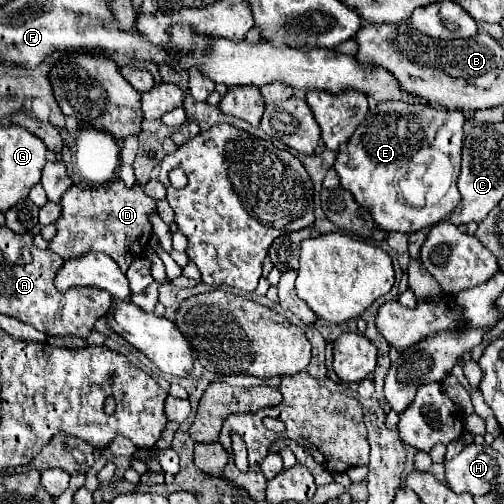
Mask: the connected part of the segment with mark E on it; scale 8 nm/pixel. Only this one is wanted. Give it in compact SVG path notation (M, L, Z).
M386 100L386 102L378 102L376 106L372 106L368 110L368 116L364 118L364 122L360 122L360 126L356 128L356 132L350 136L350 140L346 144L340 146L338 154L336 154L336 162L334 162L334 170L340 176L340 184L342 188L350 190L354 200L360 202L360 206L364 206L370 214L372 220L376 222L376 226L384 232L404 232L404 234L412 234L418 232L422 228L430 228L434 224L438 224L440 220L444 220L458 204L460 204L460 192L456 188L456 180L460 174L460 150L462 150L462 140L464 140L464 126L466 118L460 110L444 110L444 108L434 108L428 104L414 104L414 102L394 102L394 100Z

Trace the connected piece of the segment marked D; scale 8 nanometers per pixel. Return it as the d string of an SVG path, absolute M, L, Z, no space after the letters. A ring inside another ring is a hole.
M118 178L106 186L80 188L70 186L62 196L62 216L58 218L58 234L50 240L50 250L62 258L78 258L86 252L102 252L116 260L122 272L128 270L134 256L144 256L152 236L148 214L156 210L156 202L144 194L140 186L126 188Z

